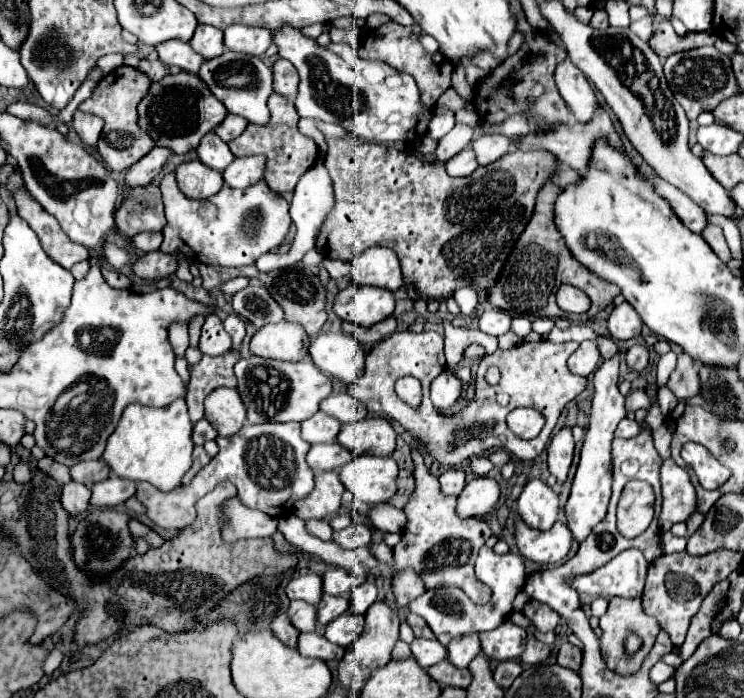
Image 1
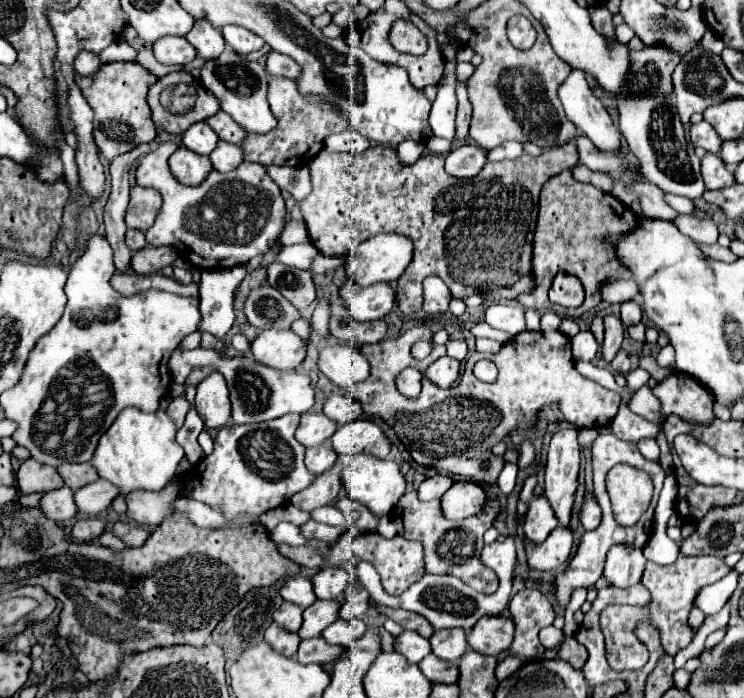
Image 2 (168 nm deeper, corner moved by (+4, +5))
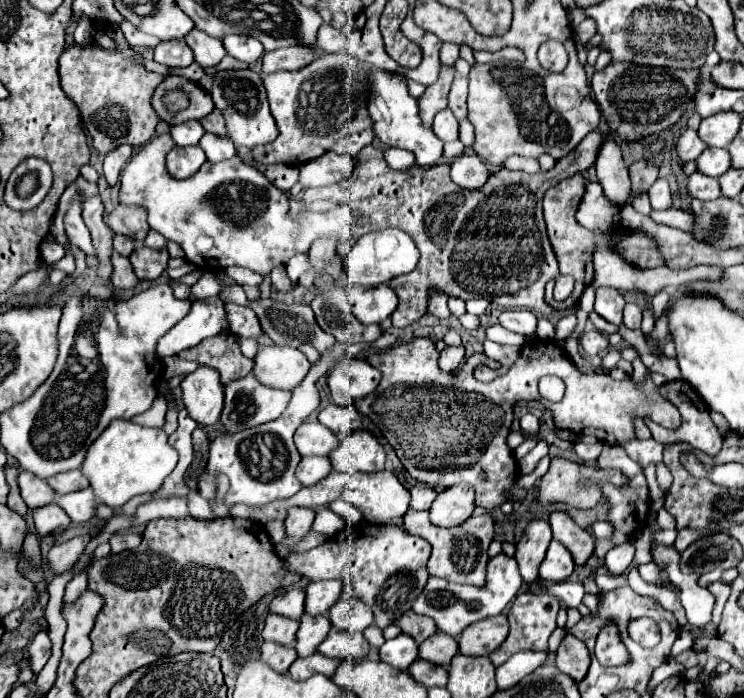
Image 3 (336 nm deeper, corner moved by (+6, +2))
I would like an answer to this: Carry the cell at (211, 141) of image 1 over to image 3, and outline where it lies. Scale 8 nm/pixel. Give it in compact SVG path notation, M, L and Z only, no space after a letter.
M191 119L191 121L185 121L185 123L173 125L169 133L171 133L173 141L175 141L179 147L187 147L187 145L197 145L199 139L203 137L205 129L201 127L201 123L199 123L197 119Z

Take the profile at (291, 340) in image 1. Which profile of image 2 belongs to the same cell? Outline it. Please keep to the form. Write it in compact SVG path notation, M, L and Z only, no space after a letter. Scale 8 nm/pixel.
M267 328L251 342L251 354L257 362L277 370L293 370L305 358L303 340L293 330Z

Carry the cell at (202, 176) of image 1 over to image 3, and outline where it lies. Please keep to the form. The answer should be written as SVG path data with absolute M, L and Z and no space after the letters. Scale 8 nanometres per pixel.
M199 145L193 147L173 147L167 155L167 169L177 179L185 179L195 175L199 167L207 161L203 149Z

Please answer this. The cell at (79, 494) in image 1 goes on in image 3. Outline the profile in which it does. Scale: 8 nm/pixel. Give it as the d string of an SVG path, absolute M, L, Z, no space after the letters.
M51 503L51 505L45 505L45 507L33 511L33 523L35 523L37 533L41 537L45 537L49 533L65 531L71 525L71 519L67 517L67 513L63 513L63 509L59 509L55 503Z

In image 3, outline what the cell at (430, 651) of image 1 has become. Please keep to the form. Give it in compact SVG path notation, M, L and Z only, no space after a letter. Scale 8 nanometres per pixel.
M401 633L395 639L389 639L379 649L379 659L393 665L395 669L407 669L417 659L417 643Z

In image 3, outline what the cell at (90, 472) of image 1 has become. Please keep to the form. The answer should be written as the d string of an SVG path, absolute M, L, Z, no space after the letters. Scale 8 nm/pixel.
M79 469L53 475L47 479L47 483L51 485L51 489L57 495L65 495L65 493L73 493L73 491L81 491L81 489L89 487L89 481L83 477L83 473Z

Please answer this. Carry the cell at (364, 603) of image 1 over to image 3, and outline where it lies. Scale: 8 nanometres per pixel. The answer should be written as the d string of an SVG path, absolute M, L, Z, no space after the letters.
M353 595L341 597L331 609L329 609L329 621L335 629L357 633L365 631L373 623L373 611Z

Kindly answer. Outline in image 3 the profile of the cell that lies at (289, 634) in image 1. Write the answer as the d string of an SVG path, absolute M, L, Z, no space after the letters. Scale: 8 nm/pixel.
M263 643L261 647L261 661L267 663L277 673L287 673L295 657L297 653L293 647L283 647L275 643Z

